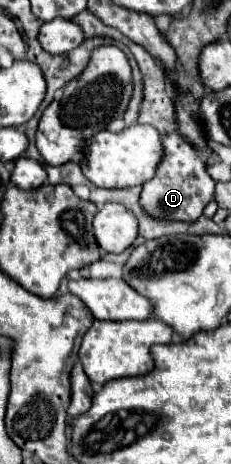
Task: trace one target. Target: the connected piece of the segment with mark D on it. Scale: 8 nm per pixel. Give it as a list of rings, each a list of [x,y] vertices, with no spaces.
[[[177,131],[163,137],[163,159],[155,169],[155,177],[143,183],[139,203],[143,211],[161,221],[185,221],[193,223],[201,217],[205,205],[213,199],[215,181],[205,171],[205,163],[195,155],[191,143],[187,143]]]

